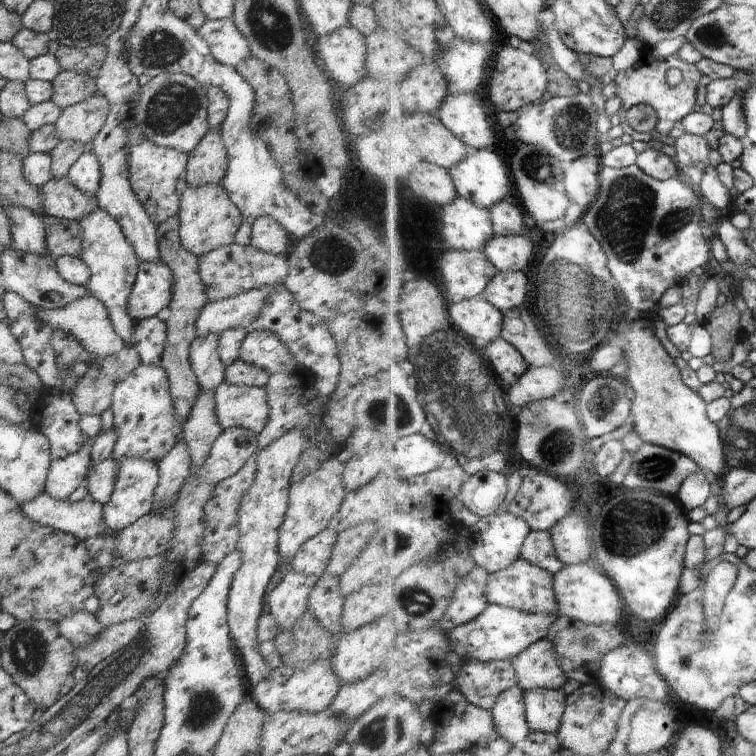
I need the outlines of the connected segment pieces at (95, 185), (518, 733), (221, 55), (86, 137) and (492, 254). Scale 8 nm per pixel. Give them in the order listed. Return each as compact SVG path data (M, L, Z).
M92 152L83 153L69 169L68 178L83 194L95 197L101 182L101 167Z
M519 685L505 691L492 712L500 734L514 746L533 734L527 718L527 694Z
M232 19L207 20L197 34L219 64L235 69L251 57L246 38L236 29Z
M99 92L91 98L61 110L55 127L56 139L91 145L110 113L108 100Z
M526 234L497 235L484 252L500 272L526 271L534 256L534 244L526 238Z

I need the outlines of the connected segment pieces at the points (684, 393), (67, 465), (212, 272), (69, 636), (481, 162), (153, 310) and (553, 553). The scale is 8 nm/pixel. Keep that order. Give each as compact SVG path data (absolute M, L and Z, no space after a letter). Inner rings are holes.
M638 320L624 326L628 334L628 362L630 362L630 384L638 390L634 398L636 430L645 443L666 446L672 451L688 454L708 475L724 474L728 468L726 448L722 442L720 428L708 415L709 404L695 390L686 386L676 360L656 336L656 326L650 320Z
M90 437L79 452L51 462L45 483L45 492L49 496L66 502L77 488L85 484L91 466L93 440L94 437Z
M237 243L212 250L198 260L199 276L205 285L208 301L228 299L266 286L274 287L283 283L289 272L286 256L267 254L254 246L241 246Z
M87 611L73 613L70 617L60 620L57 626L60 635L75 647L93 642L104 629L95 616Z
M478 150L450 170L460 197L494 209L512 194L512 178L504 160L492 150Z
M140 261L135 284L126 304L127 314L134 322L156 317L158 312L169 306L172 288L173 275L168 266L162 262Z
M533 531L525 544L523 558L548 570L554 576L567 566L559 558L551 531Z

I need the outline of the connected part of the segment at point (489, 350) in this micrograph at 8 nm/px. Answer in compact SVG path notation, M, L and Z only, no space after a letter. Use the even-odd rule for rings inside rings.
M503 337L482 346L487 359L496 368L496 373L504 380L507 390L530 371L530 364L522 356L522 352Z

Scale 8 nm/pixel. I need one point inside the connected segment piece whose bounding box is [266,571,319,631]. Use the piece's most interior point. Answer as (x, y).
(287, 602)

